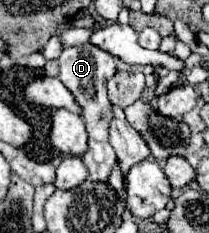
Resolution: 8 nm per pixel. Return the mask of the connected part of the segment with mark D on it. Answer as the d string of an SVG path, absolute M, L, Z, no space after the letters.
M92 44L64 48L64 52L60 54L58 60L60 60L58 78L76 96L76 102L84 108L82 116L86 120L86 130L88 130L88 152L82 156L82 162L86 164L88 172L90 172L88 180L106 182L112 172L112 166L116 164L116 154L112 152L112 146L108 142L108 124L112 118L112 110L110 110L112 104L106 94L106 82L116 72L116 62L108 52L104 52Z

